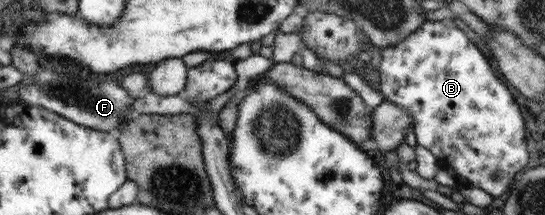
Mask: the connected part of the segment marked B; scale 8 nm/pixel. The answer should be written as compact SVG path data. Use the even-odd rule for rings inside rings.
M424 21L420 29L393 47L381 49L381 94L384 100L400 106L412 118L418 145L428 148L441 167L450 168L468 185L478 186L492 197L508 190L516 174L528 164L524 120L506 84L494 74L486 56L482 54L458 27L444 22Z

